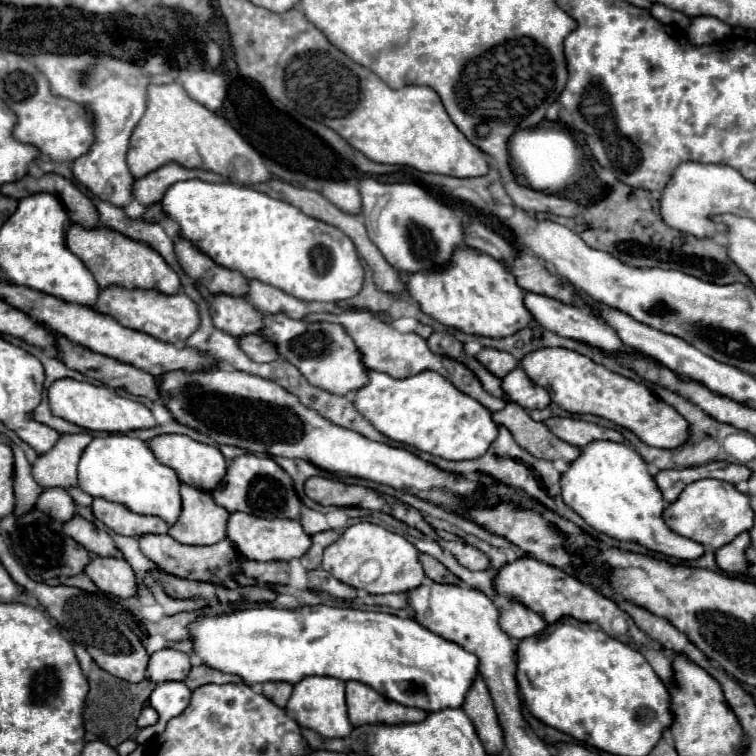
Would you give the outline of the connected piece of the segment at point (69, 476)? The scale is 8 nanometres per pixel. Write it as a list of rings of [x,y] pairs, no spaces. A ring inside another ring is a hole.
[[[62,433],[54,449],[38,455],[32,465],[32,477],[40,487],[74,487],[78,485],[78,461],[82,449],[92,441],[88,433]]]

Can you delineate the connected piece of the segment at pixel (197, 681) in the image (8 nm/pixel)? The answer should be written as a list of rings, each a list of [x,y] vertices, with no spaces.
[[[206,665],[192,667],[190,675],[186,677],[186,685],[194,691],[194,689],[198,689],[200,685],[206,685],[206,683],[242,683],[242,679],[238,679],[238,677],[234,677],[234,675],[220,673],[220,671],[216,671],[216,669],[206,667]]]

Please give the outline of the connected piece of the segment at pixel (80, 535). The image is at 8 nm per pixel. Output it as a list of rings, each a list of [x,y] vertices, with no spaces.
[[[74,515],[70,521],[66,521],[64,529],[66,529],[68,537],[74,537],[74,541],[78,541],[78,545],[82,545],[84,549],[88,549],[96,555],[108,557],[108,555],[118,553],[112,537],[104,529],[96,527],[92,521],[88,521],[80,515]]]

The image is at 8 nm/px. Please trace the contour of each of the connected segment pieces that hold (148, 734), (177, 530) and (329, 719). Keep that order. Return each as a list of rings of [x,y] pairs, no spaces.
[[[164,681],[164,683],[156,685],[156,689],[150,695],[150,705],[158,711],[160,719],[152,727],[140,731],[140,741],[146,743],[148,739],[160,735],[164,731],[166,723],[188,707],[190,695],[192,695],[192,691],[182,681]]]
[[[180,483],[180,495],[182,495],[182,511],[174,525],[170,525],[168,535],[176,541],[182,541],[184,545],[214,545],[226,537],[226,523],[230,513],[222,509],[220,505],[214,505],[214,499],[208,491],[196,489],[192,485]]]
[[[304,677],[300,683],[294,685],[292,697],[286,705],[286,713],[290,713],[302,727],[320,733],[322,737],[348,737],[352,731],[346,701],[344,701],[344,681],[334,677]]]

